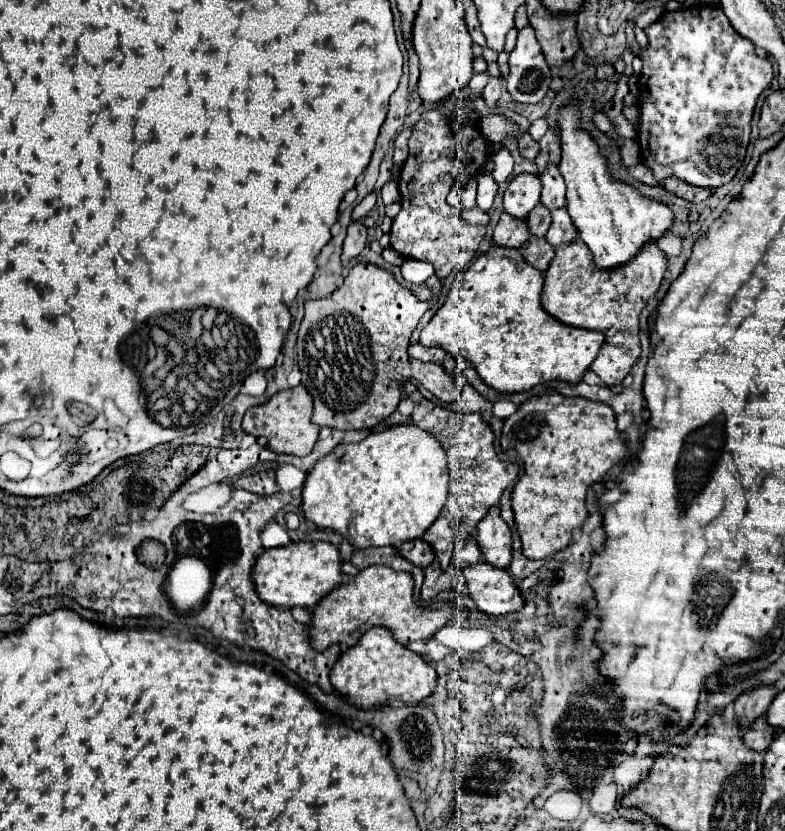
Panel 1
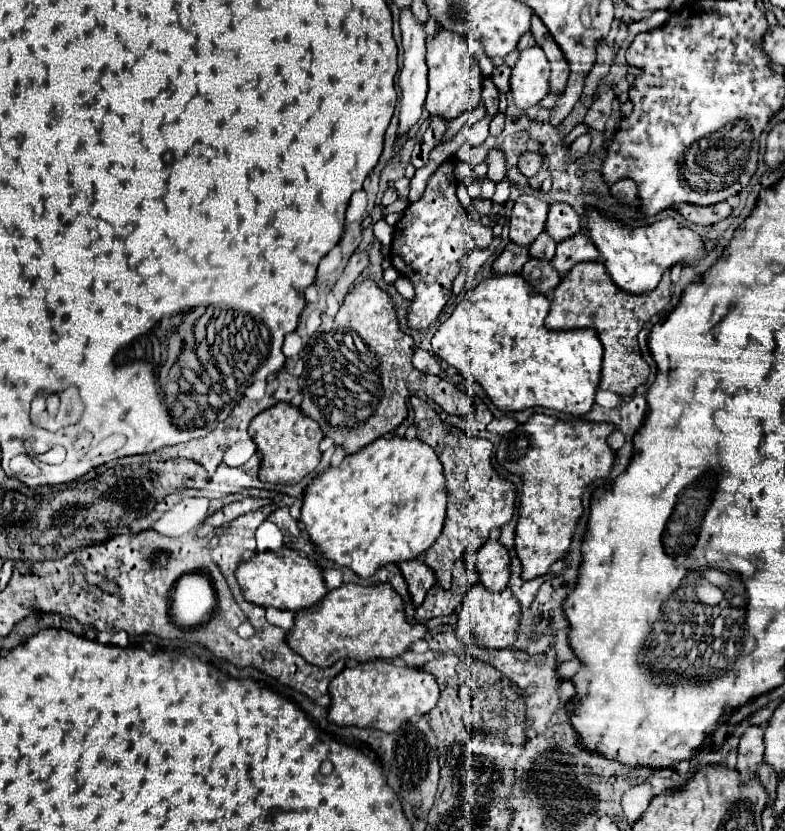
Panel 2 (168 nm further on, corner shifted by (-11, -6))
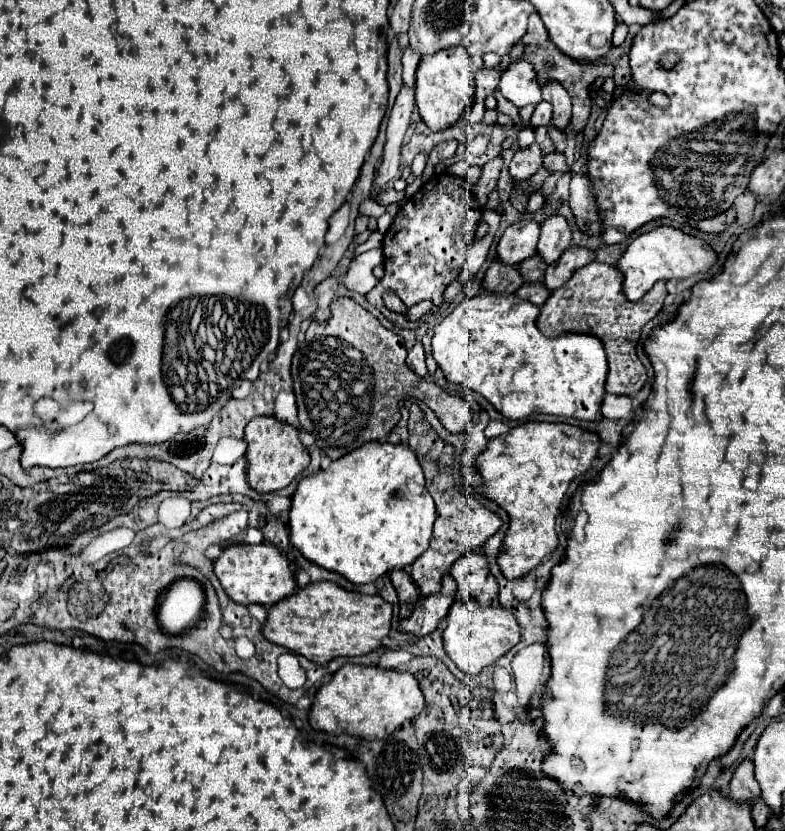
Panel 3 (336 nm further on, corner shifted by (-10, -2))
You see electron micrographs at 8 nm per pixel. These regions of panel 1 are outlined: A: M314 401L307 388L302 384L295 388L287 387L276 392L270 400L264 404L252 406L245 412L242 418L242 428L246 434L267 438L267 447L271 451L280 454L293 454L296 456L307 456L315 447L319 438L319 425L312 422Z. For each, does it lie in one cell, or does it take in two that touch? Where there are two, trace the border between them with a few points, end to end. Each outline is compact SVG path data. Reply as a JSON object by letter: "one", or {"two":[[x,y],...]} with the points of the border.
{"A":"one"}

